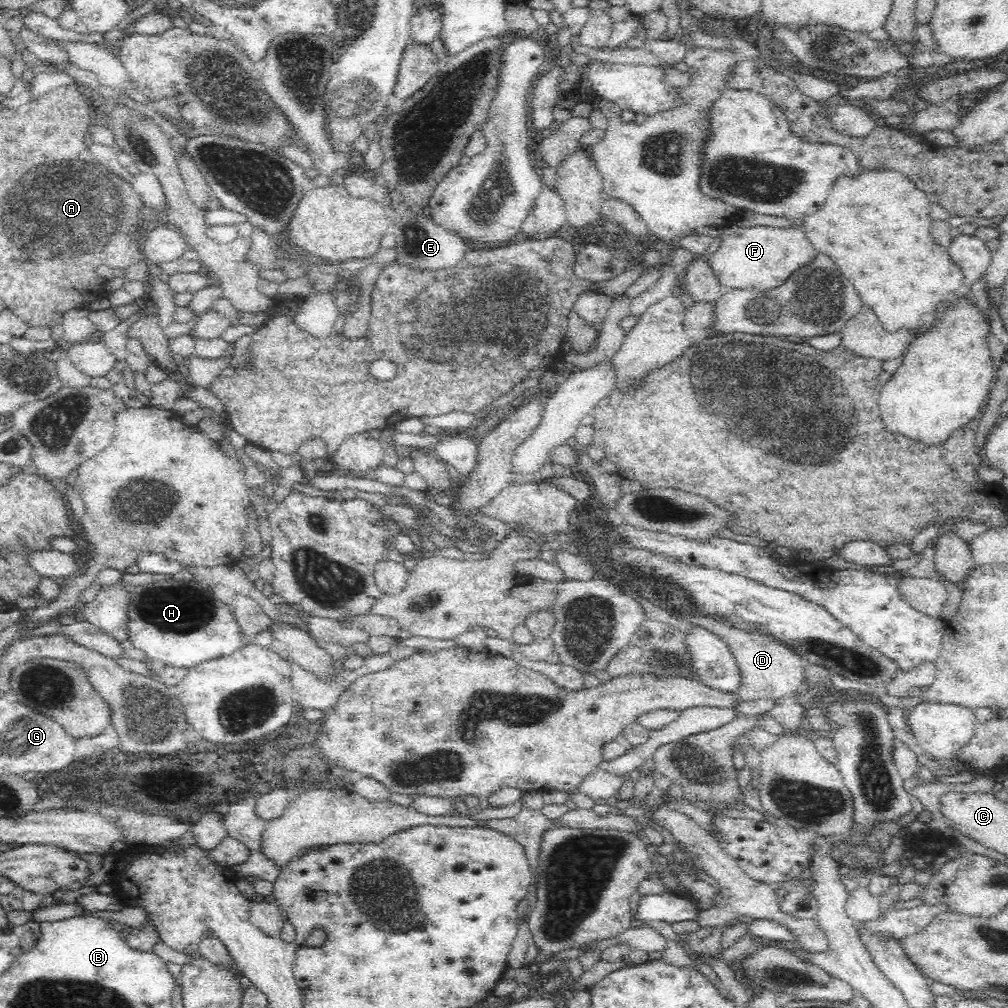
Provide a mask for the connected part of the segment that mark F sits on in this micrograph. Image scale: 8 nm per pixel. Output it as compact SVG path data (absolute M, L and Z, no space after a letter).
M730 225L724 228L717 244L708 252L710 267L714 270L722 289L765 291L779 288L800 268L816 259L816 250L804 240L803 227L740 227Z

